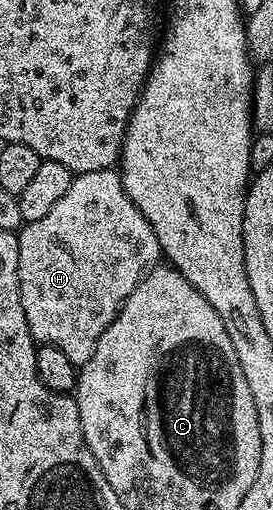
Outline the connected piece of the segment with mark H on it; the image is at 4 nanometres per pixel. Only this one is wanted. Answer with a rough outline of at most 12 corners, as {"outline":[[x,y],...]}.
{"outline":[[115,168],[18,231],[36,344],[76,368],[160,261]]}

